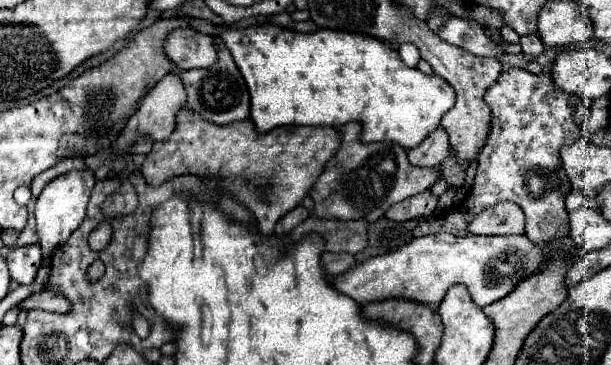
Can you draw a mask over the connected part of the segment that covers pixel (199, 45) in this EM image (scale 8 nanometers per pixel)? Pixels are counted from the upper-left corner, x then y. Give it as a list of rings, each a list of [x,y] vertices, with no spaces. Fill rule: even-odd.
[[[190,28],[174,30],[166,38],[164,48],[168,50],[166,54],[170,56],[170,60],[180,70],[210,68],[218,60],[214,40],[208,34],[202,34],[198,30],[190,30]]]

